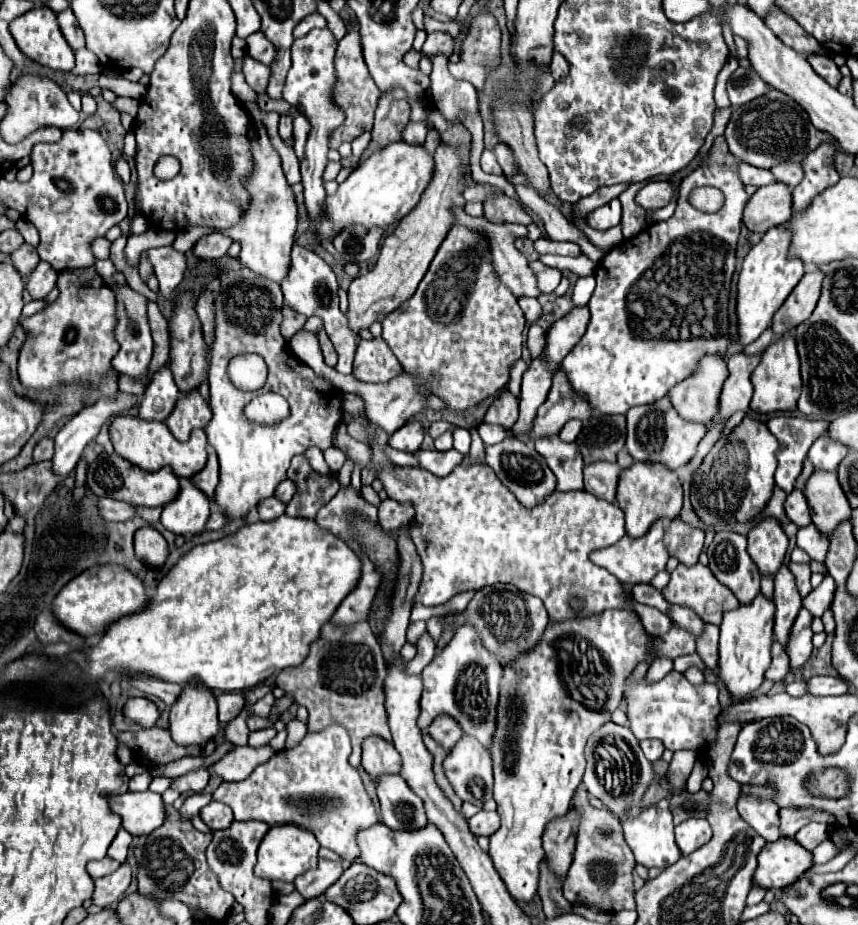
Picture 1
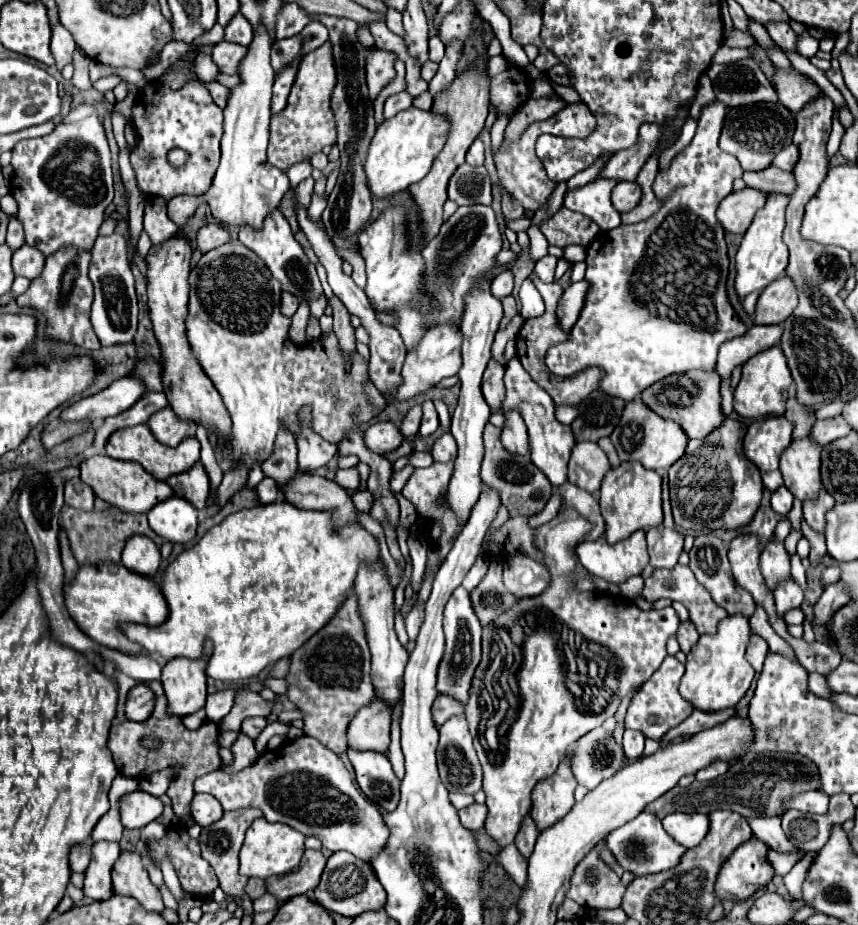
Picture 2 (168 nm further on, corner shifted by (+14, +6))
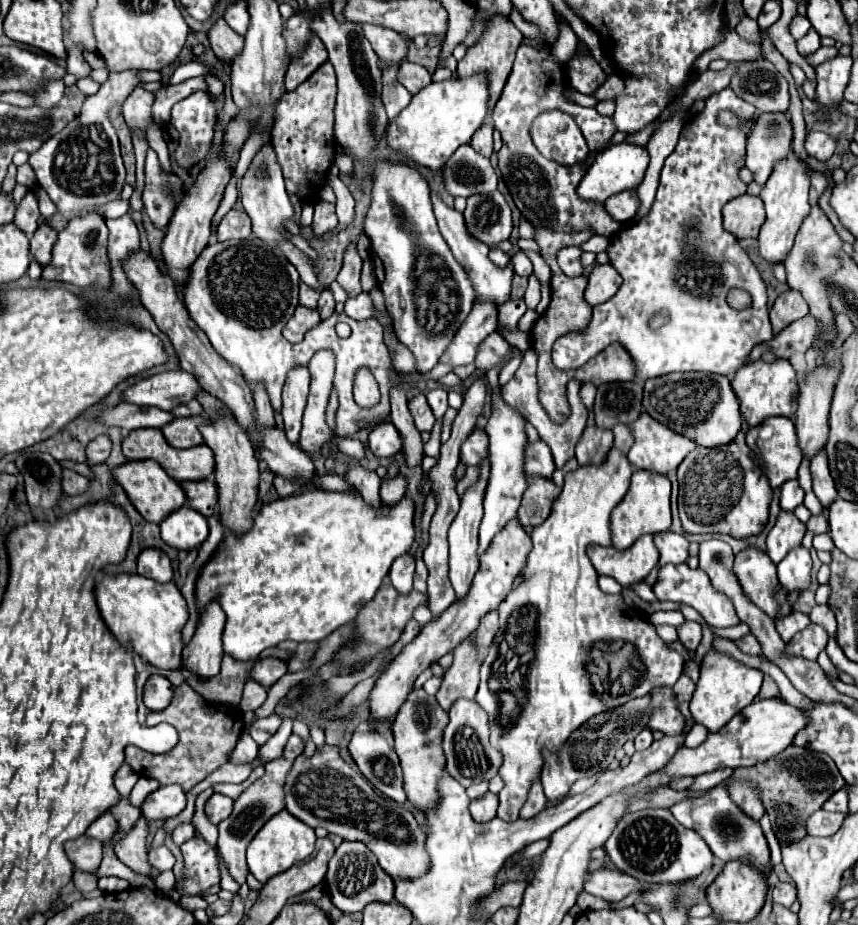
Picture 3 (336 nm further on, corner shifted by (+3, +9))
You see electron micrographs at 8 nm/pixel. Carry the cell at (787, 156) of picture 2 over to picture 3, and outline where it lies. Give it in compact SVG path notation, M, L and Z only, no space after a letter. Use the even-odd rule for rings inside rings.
M809 132L805 138L805 150L809 156L825 162L835 150L835 138L825 132Z

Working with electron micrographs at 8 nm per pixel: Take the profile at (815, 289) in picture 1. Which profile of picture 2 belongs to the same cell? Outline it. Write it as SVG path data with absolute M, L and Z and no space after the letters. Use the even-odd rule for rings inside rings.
M788 277L772 281L756 303L756 325L780 325L784 323L798 305L794 283Z

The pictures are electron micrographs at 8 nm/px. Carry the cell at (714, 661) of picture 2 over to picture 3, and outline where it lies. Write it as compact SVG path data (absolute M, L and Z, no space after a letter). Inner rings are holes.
M709 648L709 652L703 656L701 662L701 676L697 682L697 688L691 698L691 714L697 724L703 724L709 728L709 732L717 732L723 728L735 714L739 714L745 706L753 702L753 698L759 694L763 682L763 672L757 668L751 668L725 652L717 648Z

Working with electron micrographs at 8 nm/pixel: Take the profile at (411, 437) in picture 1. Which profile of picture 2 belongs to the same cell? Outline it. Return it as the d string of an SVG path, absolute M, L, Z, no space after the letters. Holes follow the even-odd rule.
M380 421L370 425L364 431L364 443L370 451L378 453L378 455L386 455L388 451L394 451L400 447L400 443L404 441L400 429L390 423L390 421Z

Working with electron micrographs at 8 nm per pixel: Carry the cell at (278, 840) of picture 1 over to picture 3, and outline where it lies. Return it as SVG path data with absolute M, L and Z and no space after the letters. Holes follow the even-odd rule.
M283 810L275 816L271 816L271 820L267 820L267 824L263 824L263 828L255 834L253 842L247 848L247 866L249 866L249 872L259 882L267 882L275 874L289 870L295 862L307 860L313 854L313 850L315 850L313 828Z

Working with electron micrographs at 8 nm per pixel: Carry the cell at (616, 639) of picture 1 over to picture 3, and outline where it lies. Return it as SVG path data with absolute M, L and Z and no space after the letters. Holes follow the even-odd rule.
M615 448L605 464L569 472L565 476L563 492L555 500L549 518L531 532L533 548L523 570L525 580L513 588L513 592L509 592L509 596L499 604L499 630L481 666L481 682L475 700L489 714L491 746L503 754L499 776L503 778L505 786L499 792L497 818L505 822L519 820L519 810L527 802L527 794L541 774L545 748L551 754L561 752L571 732L581 728L583 722L591 720L591 716L609 712L633 698L645 696L653 686L671 686L683 674L683 656L659 638L655 626L647 618L639 616L637 610L631 608L621 594L605 594L599 590L597 572L585 552L589 544L611 546L611 510L625 496L631 474L633 468L629 460ZM599 640L619 640L636 647L639 658L643 660L643 680L639 680L631 692L623 692L623 696L599 696L593 692L587 664L591 662L591 644Z

